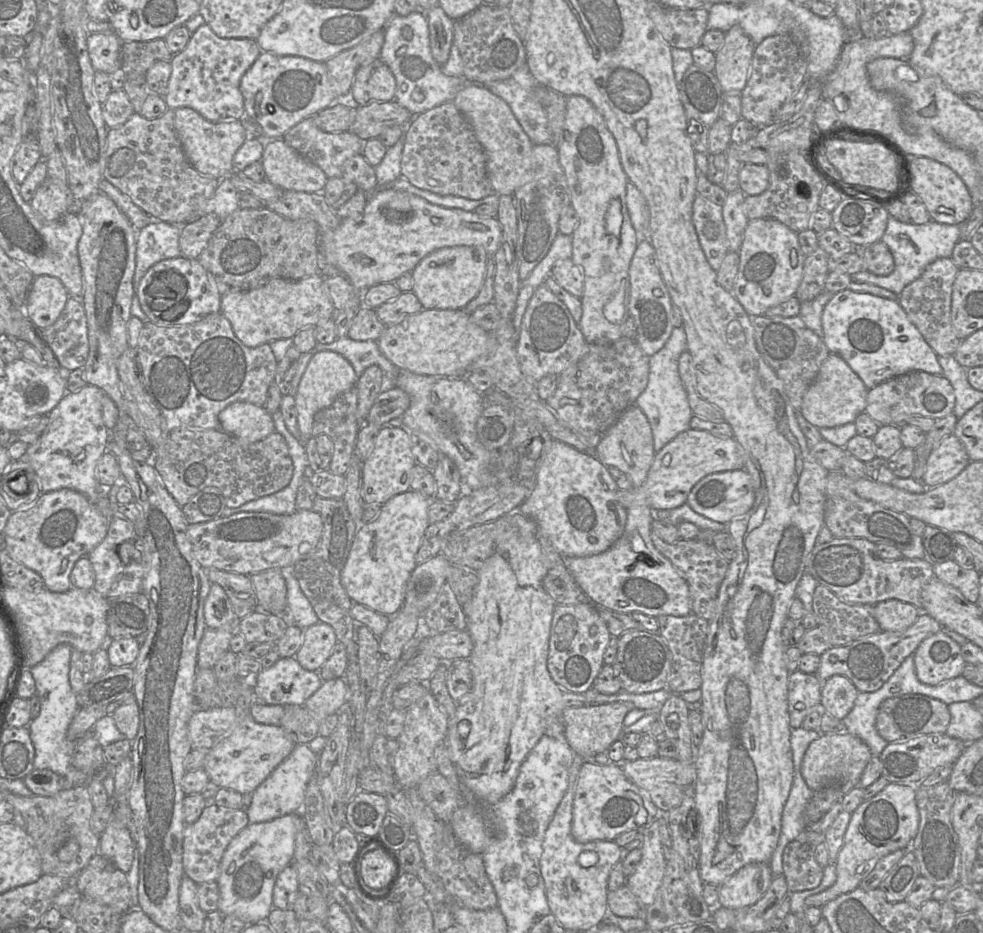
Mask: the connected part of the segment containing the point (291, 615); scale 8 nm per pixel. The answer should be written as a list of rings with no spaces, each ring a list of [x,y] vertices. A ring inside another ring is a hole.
[[[293,566],[283,567],[281,570],[283,571],[287,587],[286,616],[302,629],[316,624],[320,620],[314,612],[311,603],[301,590],[298,580],[294,575]]]

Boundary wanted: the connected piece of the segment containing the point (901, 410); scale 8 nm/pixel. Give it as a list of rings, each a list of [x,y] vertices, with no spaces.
[[[911,371],[888,379],[868,390],[867,413],[879,425],[903,426],[911,416],[933,419],[943,418],[954,412],[955,392],[944,375],[930,374],[925,371]]]

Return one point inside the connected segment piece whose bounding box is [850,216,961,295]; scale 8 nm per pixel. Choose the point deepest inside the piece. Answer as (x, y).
(913, 247)

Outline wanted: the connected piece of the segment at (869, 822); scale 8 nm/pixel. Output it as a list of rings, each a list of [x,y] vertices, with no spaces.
[[[890,782],[878,794],[862,801],[851,813],[843,845],[835,861],[835,883],[818,894],[808,896],[804,901],[806,907],[822,908],[838,896],[853,891],[881,857],[898,849],[909,849],[918,832],[919,820],[916,791],[913,785]]]

